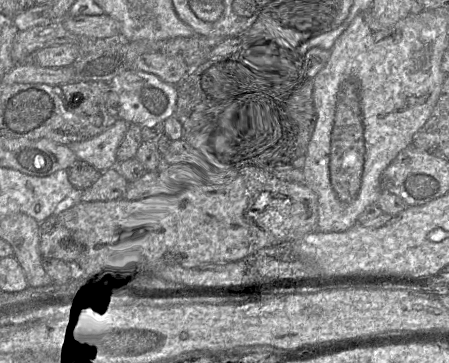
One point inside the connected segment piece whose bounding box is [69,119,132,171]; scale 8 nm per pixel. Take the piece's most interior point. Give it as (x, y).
(100, 151)

